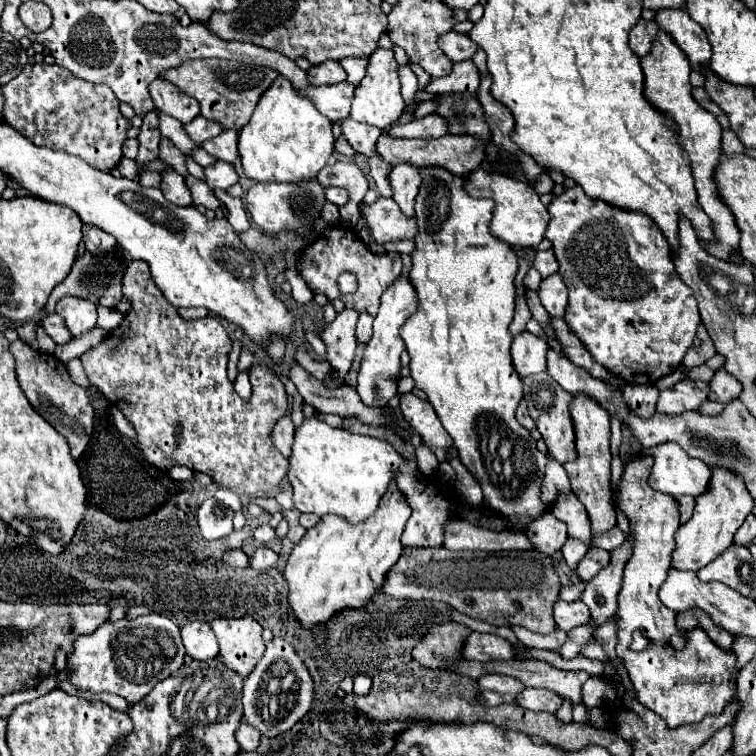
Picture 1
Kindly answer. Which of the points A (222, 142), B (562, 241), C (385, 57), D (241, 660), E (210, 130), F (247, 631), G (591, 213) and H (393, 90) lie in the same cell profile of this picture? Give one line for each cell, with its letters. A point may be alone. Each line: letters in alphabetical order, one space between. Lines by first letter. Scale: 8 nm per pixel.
A
B G
C H
D F
E

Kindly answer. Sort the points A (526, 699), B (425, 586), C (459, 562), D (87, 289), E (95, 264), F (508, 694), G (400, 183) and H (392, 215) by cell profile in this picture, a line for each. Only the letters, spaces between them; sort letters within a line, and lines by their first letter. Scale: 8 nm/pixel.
A
B C
D E
F
G
H

